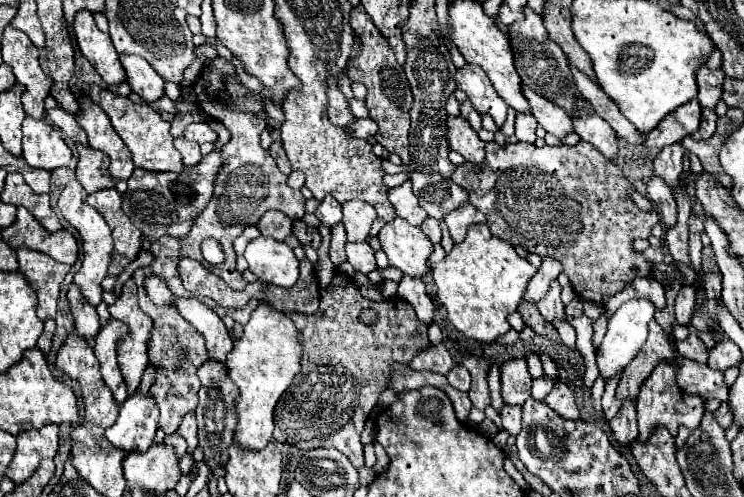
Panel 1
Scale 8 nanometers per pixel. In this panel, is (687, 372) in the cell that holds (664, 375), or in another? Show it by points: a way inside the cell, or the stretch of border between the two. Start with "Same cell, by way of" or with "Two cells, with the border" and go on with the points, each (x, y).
Two cells, with the border (675, 362), (678, 367), (678, 371), (675, 371), (675, 381), (678, 381), (679, 389), (682, 389), (683, 393), (698, 394), (698, 396), (701, 397)

